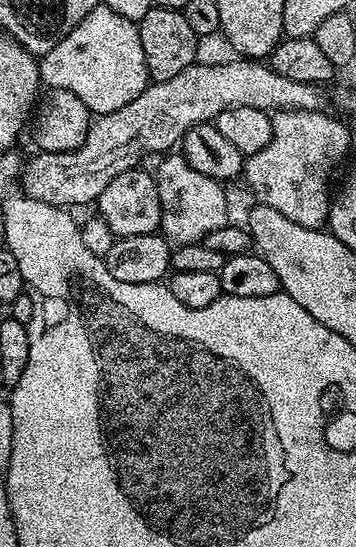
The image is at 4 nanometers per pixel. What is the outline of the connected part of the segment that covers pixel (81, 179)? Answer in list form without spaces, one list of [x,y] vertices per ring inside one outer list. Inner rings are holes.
[[[235,60],[236,62],[220,62],[217,66],[200,66],[193,64],[186,67],[171,80],[152,82],[137,96],[130,100],[126,108],[118,108],[118,112],[101,114],[91,123],[85,140],[81,146],[66,152],[36,152],[32,159],[27,159],[18,179],[23,193],[42,204],[54,204],[65,208],[84,206],[87,202],[95,203],[100,193],[114,180],[114,176],[122,176],[122,172],[139,167],[147,154],[163,155],[171,151],[172,146],[183,139],[190,128],[203,122],[212,122],[218,112],[226,112],[226,108],[258,108],[275,112],[277,110],[318,110],[325,104],[321,87],[310,84],[298,84],[298,80],[286,80],[286,76],[278,76],[271,65],[260,60]]]

